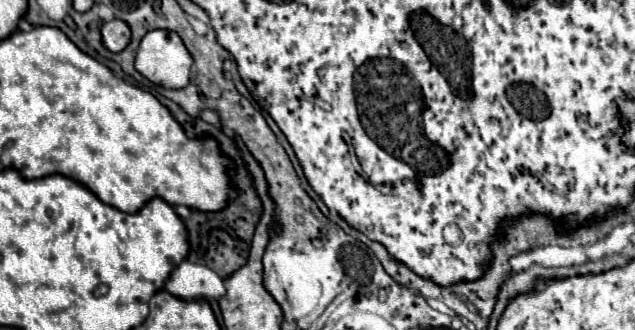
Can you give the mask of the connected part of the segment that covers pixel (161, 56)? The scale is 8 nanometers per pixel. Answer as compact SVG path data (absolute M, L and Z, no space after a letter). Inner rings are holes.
M150 30L136 52L136 70L164 88L184 88L194 60L182 38L172 30Z

